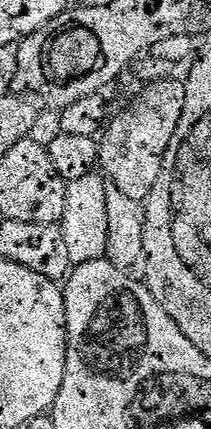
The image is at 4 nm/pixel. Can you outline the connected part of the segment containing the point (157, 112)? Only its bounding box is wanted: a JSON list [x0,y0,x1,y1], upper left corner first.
[98,77,187,202]

